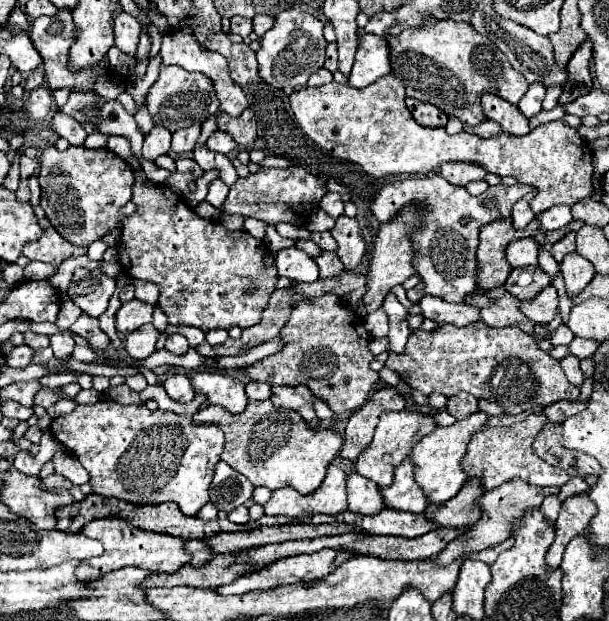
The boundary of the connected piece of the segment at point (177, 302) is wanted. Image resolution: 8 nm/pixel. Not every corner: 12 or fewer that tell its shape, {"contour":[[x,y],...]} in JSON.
{"contour":[[137,176],[123,272],[161,286],[171,324],[257,324],[265,244]]}

